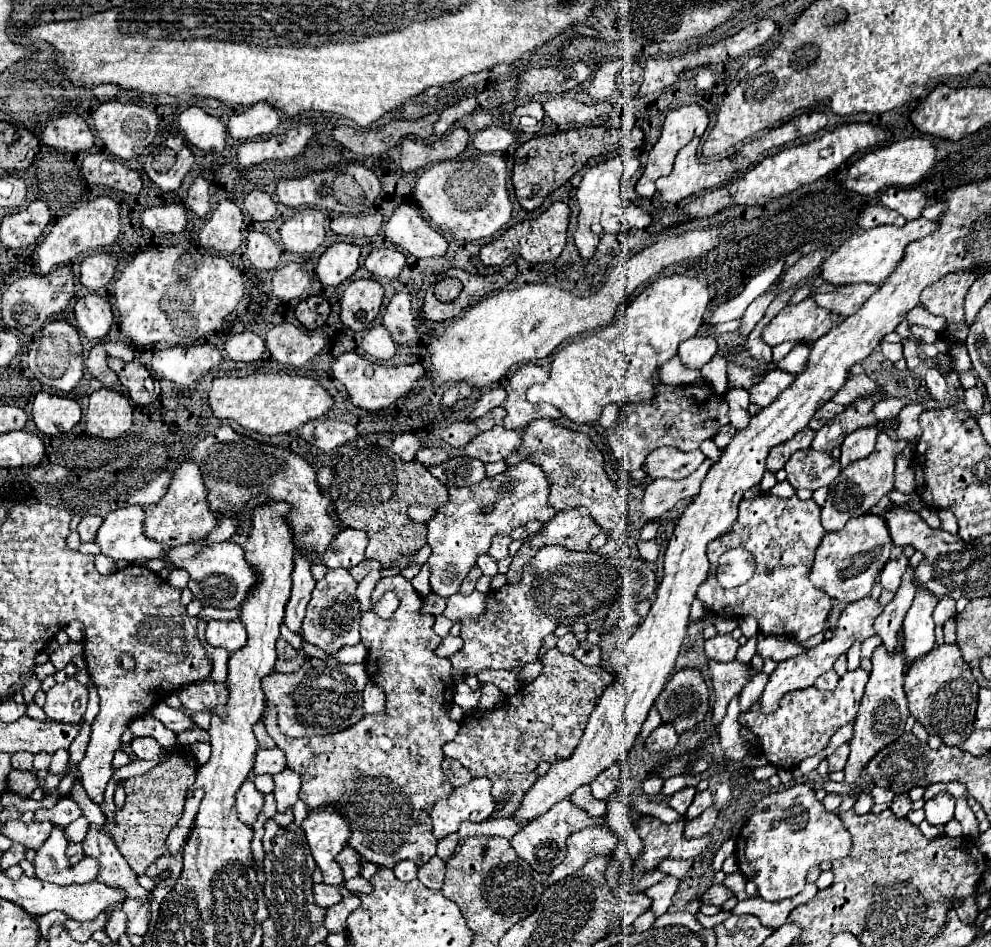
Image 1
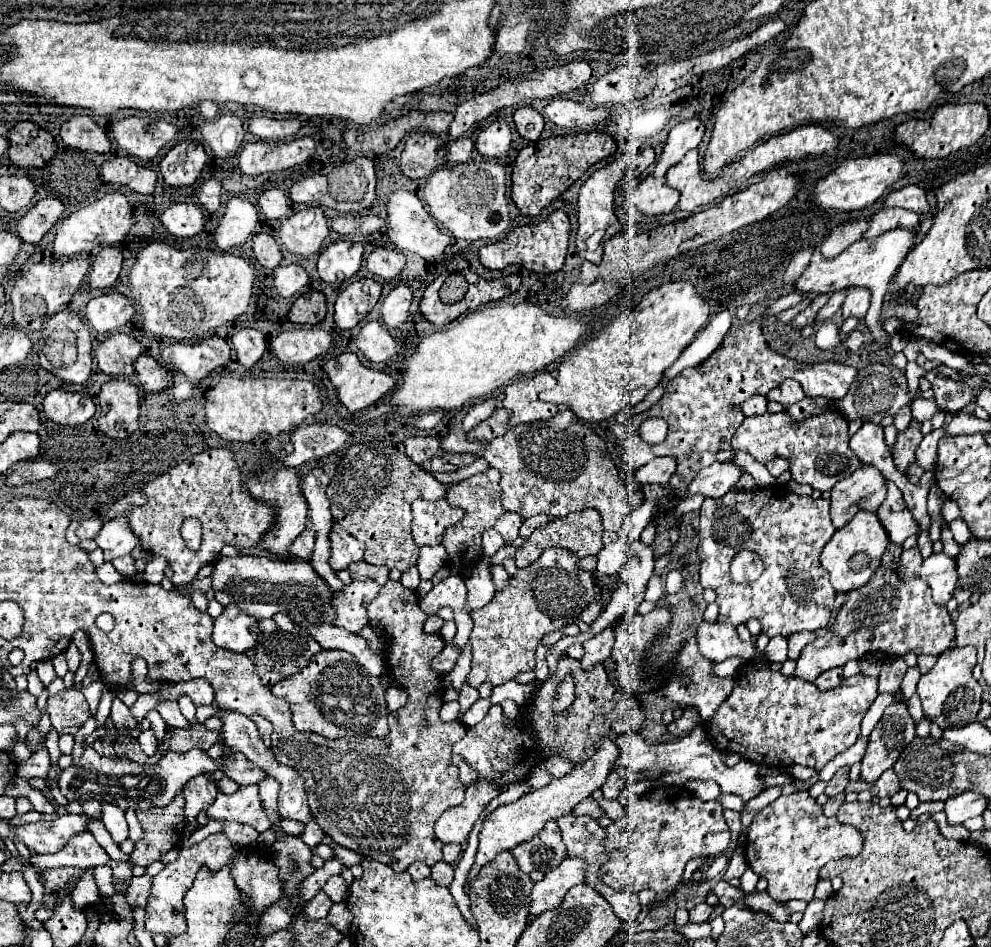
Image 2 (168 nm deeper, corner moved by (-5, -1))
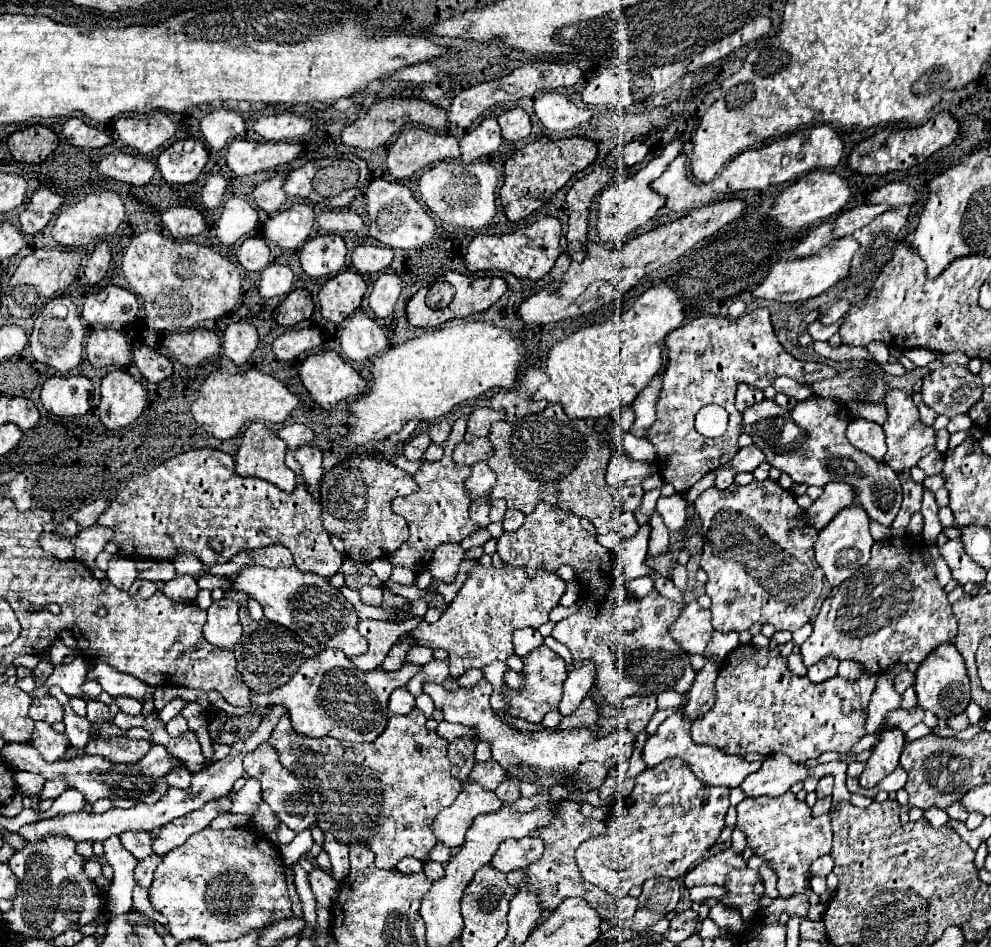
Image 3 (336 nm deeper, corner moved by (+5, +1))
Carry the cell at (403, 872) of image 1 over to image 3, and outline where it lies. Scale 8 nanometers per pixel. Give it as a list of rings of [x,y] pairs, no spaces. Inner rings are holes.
[[[404,857],[398,865],[396,865],[398,871],[402,873],[422,873],[422,861],[414,859],[414,857]]]

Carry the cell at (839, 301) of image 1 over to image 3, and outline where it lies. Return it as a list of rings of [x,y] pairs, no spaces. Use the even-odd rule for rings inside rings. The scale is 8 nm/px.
[[[840,299],[840,301],[836,301],[828,311],[826,311],[826,315],[824,317],[820,317],[820,323],[824,323],[824,325],[830,325],[830,323],[834,323],[834,321],[838,321],[846,311],[848,311],[848,307],[850,307],[850,301],[846,301],[846,299]]]

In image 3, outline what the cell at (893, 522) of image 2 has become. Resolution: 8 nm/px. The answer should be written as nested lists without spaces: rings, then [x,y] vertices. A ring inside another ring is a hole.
[[[810,397],[796,403],[792,411],[764,399],[744,411],[744,433],[752,435],[754,445],[764,451],[772,467],[788,473],[794,483],[818,487],[824,487],[830,481],[848,483],[856,491],[856,503],[866,509],[868,517],[890,527],[902,505],[900,479],[886,463],[870,459],[870,455],[848,443],[844,435],[848,423],[848,407],[824,397]]]

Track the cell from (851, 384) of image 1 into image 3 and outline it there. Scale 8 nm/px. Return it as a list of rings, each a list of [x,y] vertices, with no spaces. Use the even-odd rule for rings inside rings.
[[[754,309],[740,319],[726,319],[720,315],[696,317],[666,335],[666,351],[668,365],[664,371],[660,397],[656,401],[658,419],[648,429],[648,441],[652,441],[656,447],[660,475],[666,483],[674,485],[676,493],[686,493],[708,471],[730,463],[740,451],[740,421],[730,421],[728,431],[718,439],[702,437],[694,429],[694,417],[704,405],[722,405],[730,413],[730,419],[740,419],[740,411],[734,407],[734,397],[740,383],[766,389],[780,375],[810,385],[836,375],[836,371],[826,363],[794,359],[780,345],[768,309]]]

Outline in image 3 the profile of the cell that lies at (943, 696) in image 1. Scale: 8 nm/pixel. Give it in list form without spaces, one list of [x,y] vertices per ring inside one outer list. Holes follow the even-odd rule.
[[[944,643],[924,659],[916,671],[916,695],[918,695],[918,705],[924,711],[932,711],[936,717],[946,719],[950,715],[964,713],[964,709],[970,703],[970,679],[964,667],[964,659],[958,653],[958,649],[952,643]]]

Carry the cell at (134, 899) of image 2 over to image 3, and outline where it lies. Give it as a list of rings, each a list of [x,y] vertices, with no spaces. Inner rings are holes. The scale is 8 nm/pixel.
[[[150,855],[150,857],[142,859],[142,861],[138,861],[138,865],[134,869],[134,875],[136,875],[136,883],[140,887],[150,889],[152,879],[154,879],[154,869],[158,867],[160,861],[162,861],[162,857],[158,857],[158,855]]]

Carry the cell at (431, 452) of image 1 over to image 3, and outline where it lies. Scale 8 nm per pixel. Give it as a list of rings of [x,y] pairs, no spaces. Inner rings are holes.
[[[488,437],[474,439],[470,443],[460,443],[454,449],[454,461],[464,465],[474,465],[480,461],[488,461],[492,457],[492,443]]]

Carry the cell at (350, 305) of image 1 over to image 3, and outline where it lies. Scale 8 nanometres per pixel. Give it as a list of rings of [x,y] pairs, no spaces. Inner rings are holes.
[[[344,271],[328,279],[318,293],[324,319],[332,323],[342,323],[346,317],[354,313],[354,309],[360,307],[364,291],[366,283],[358,273]]]

